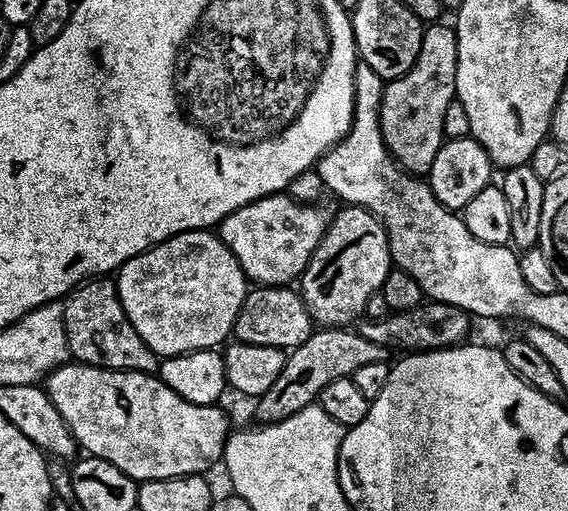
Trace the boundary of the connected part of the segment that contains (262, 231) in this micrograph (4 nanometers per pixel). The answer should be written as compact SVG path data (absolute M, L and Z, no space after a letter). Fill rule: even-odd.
M288 194L263 196L238 210L234 210L225 220L221 220L218 225L218 235L220 241L230 250L230 254L234 254L238 266L242 266L244 275L253 285L288 286L299 281L330 223L329 213L324 213L319 206L320 204L316 202L300 203Z

